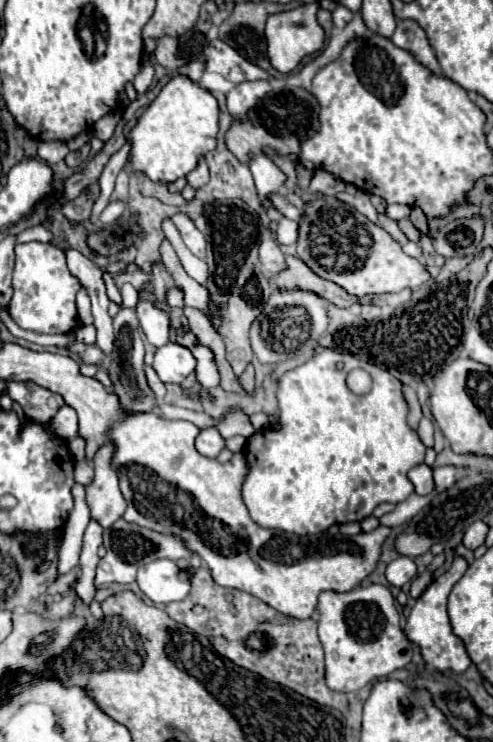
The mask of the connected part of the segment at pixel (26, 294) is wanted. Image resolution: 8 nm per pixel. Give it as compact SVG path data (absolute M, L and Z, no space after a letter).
M22 243L16 245L16 267L12 277L14 295L8 301L10 317L18 327L46 335L66 335L80 323L76 293L80 289L78 279L66 265L66 255L60 247L46 243Z

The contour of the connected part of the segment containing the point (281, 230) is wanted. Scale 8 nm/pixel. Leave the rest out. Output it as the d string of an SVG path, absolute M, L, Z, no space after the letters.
M284 217L278 223L276 235L278 235L278 243L282 243L282 245L294 245L294 243L298 243L298 223Z

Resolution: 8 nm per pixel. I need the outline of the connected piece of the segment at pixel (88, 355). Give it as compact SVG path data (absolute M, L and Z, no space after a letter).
M70 333L70 351L80 359L80 363L92 363L92 365L100 365L100 361L104 359L104 353L100 353L100 349L96 345L82 345L82 343L76 343L72 339L72 333Z

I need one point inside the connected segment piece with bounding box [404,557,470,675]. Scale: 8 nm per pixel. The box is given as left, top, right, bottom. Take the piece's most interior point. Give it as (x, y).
(428, 626)

